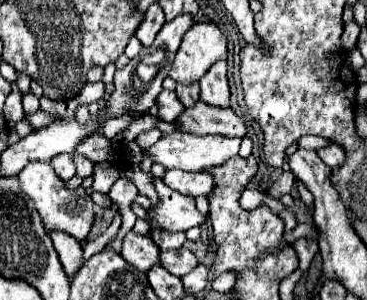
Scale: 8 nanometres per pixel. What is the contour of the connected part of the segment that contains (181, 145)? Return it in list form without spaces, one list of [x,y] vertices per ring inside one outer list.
[[[174,133],[160,137],[156,145],[148,149],[154,163],[164,165],[166,169],[182,169],[182,171],[208,171],[210,167],[220,167],[228,159],[236,157],[240,151],[242,139],[230,139],[224,135],[186,135],[186,133]]]

